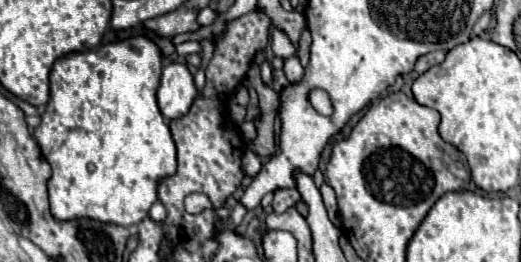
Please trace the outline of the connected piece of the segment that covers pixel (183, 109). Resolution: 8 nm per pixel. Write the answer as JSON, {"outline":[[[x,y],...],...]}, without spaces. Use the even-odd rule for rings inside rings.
{"outline":[[[168,64],[162,70],[158,106],[164,118],[172,120],[184,116],[190,110],[196,96],[198,90],[194,86],[194,76],[184,64]]]}

